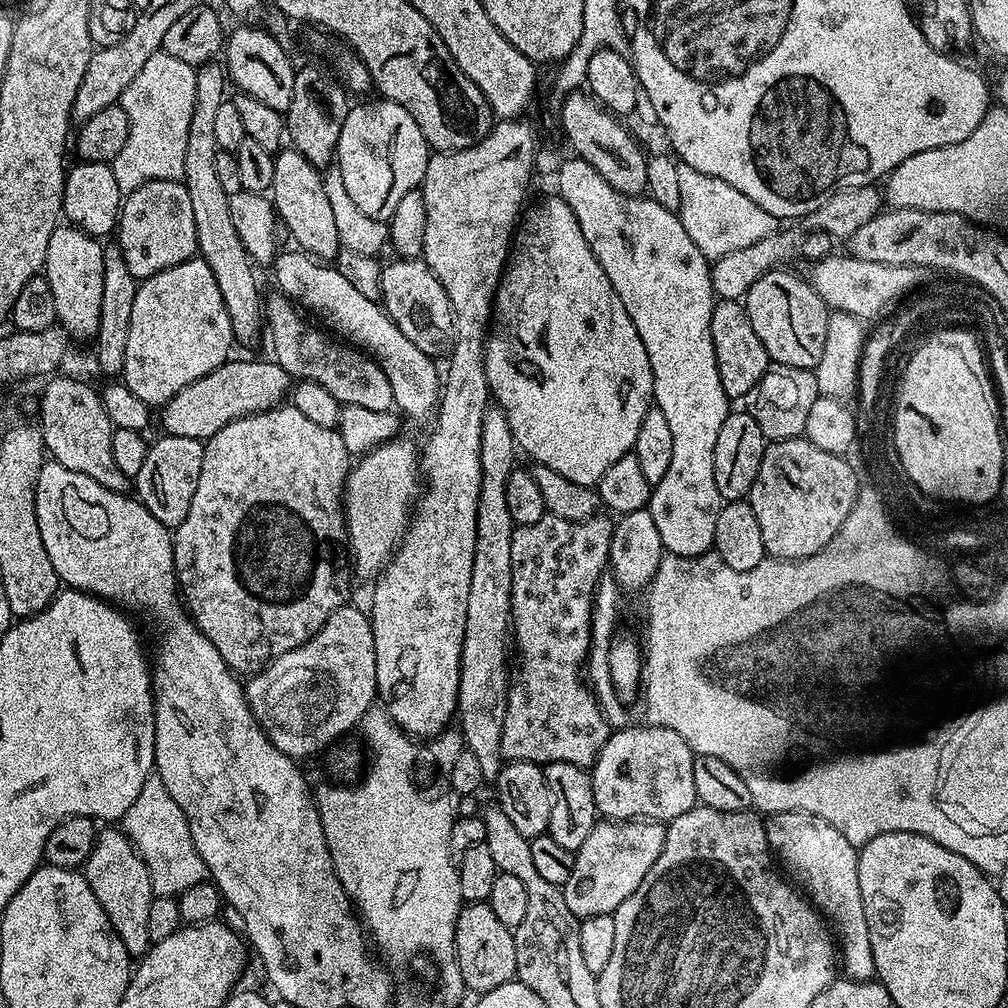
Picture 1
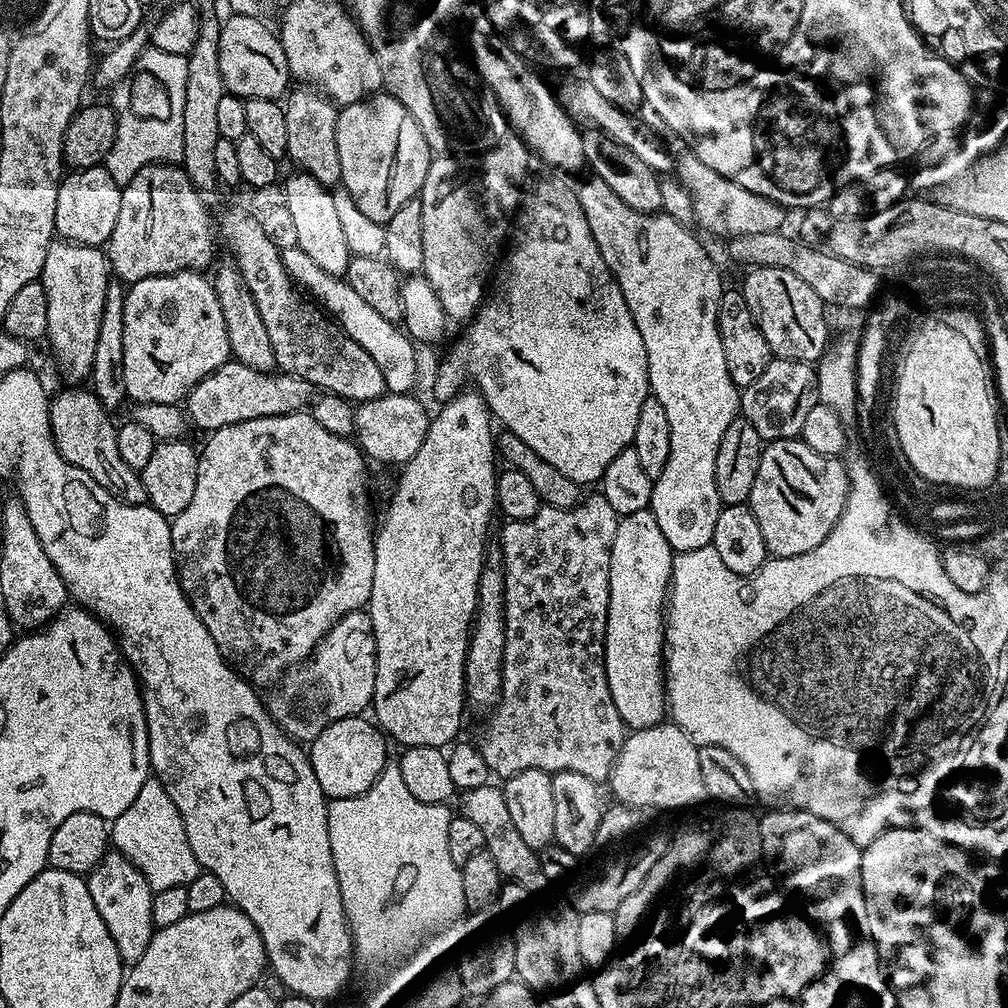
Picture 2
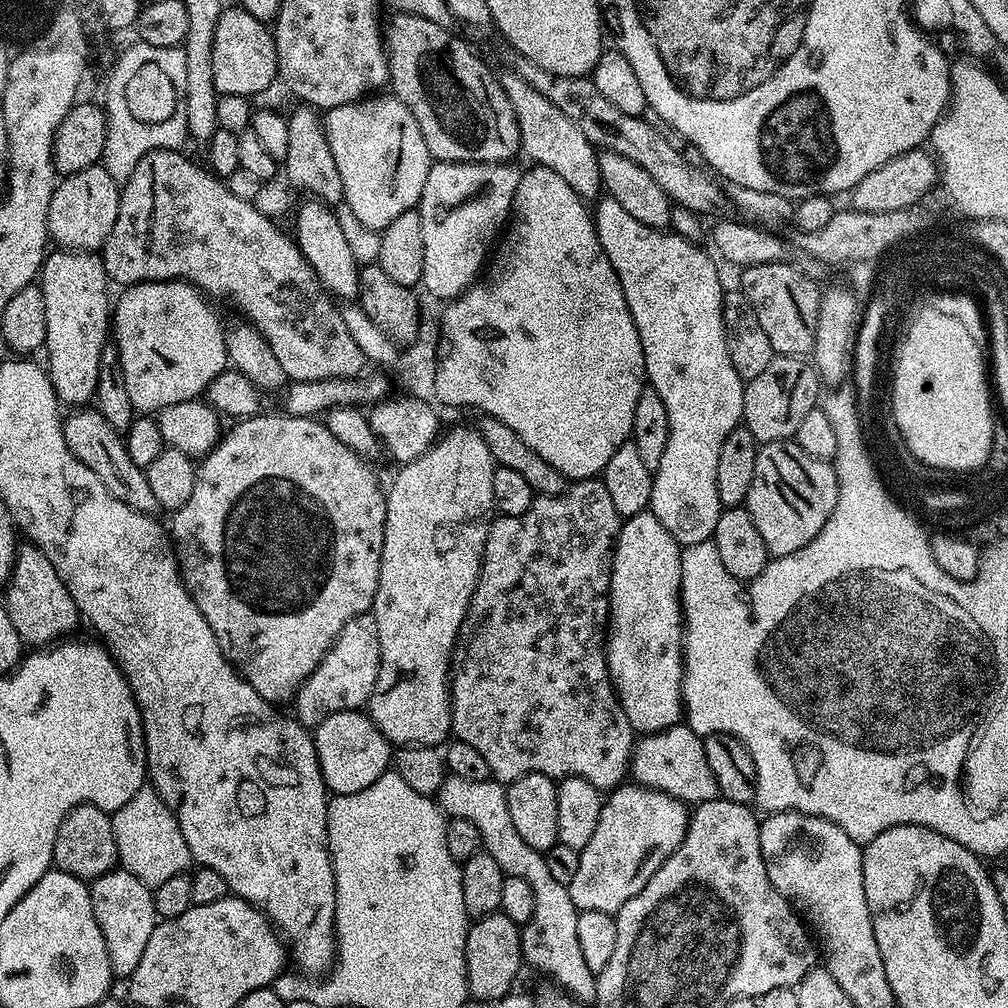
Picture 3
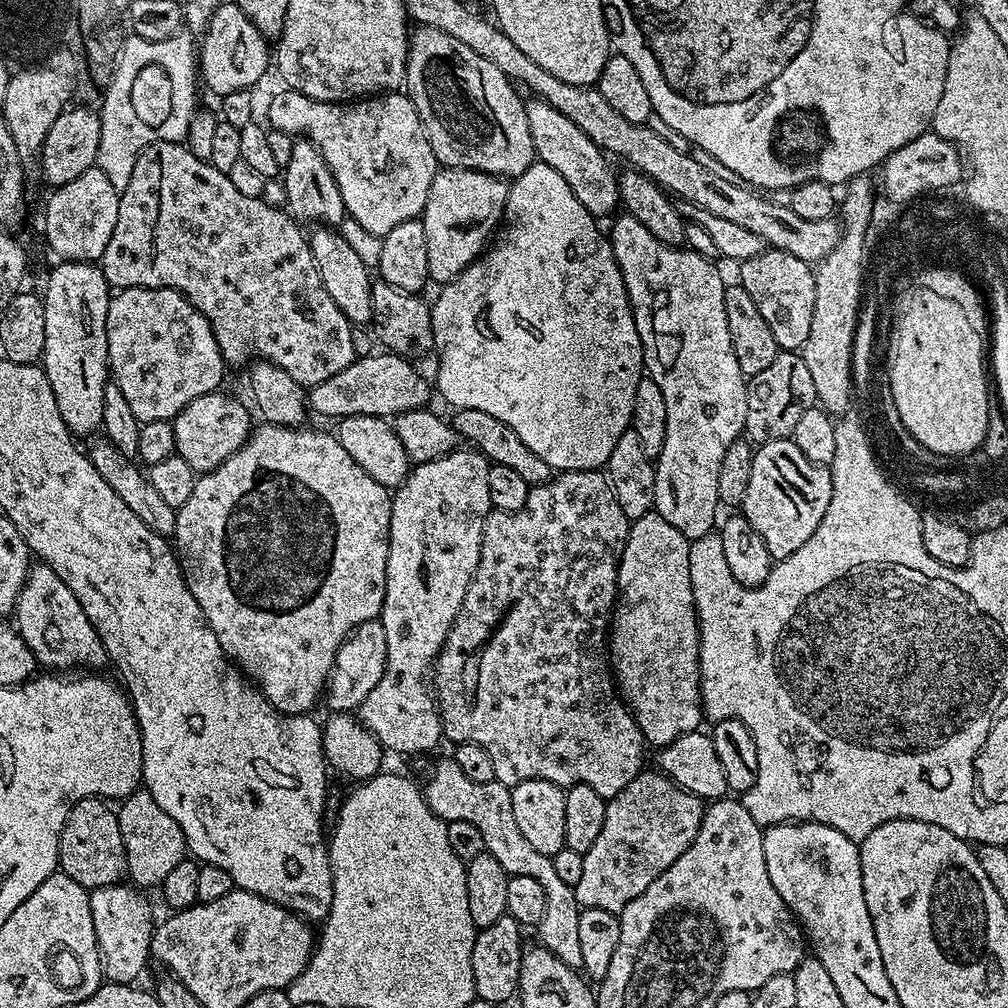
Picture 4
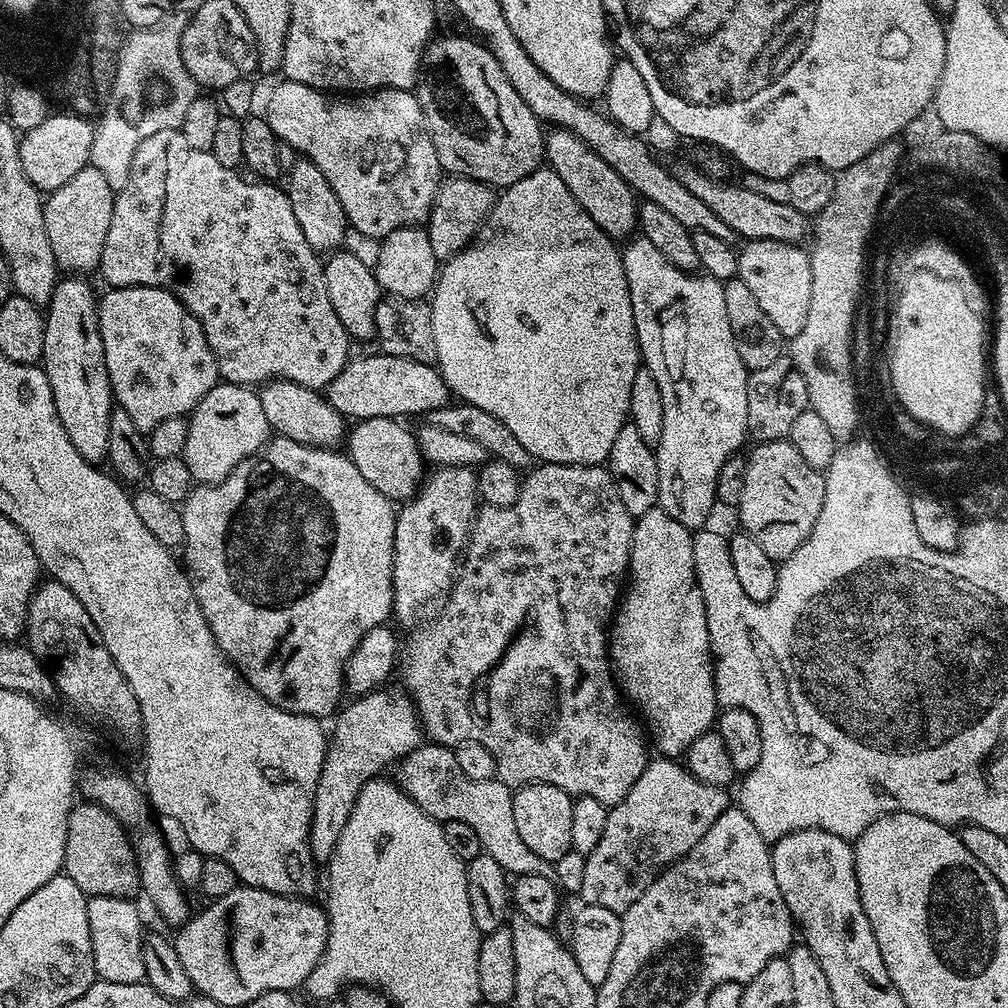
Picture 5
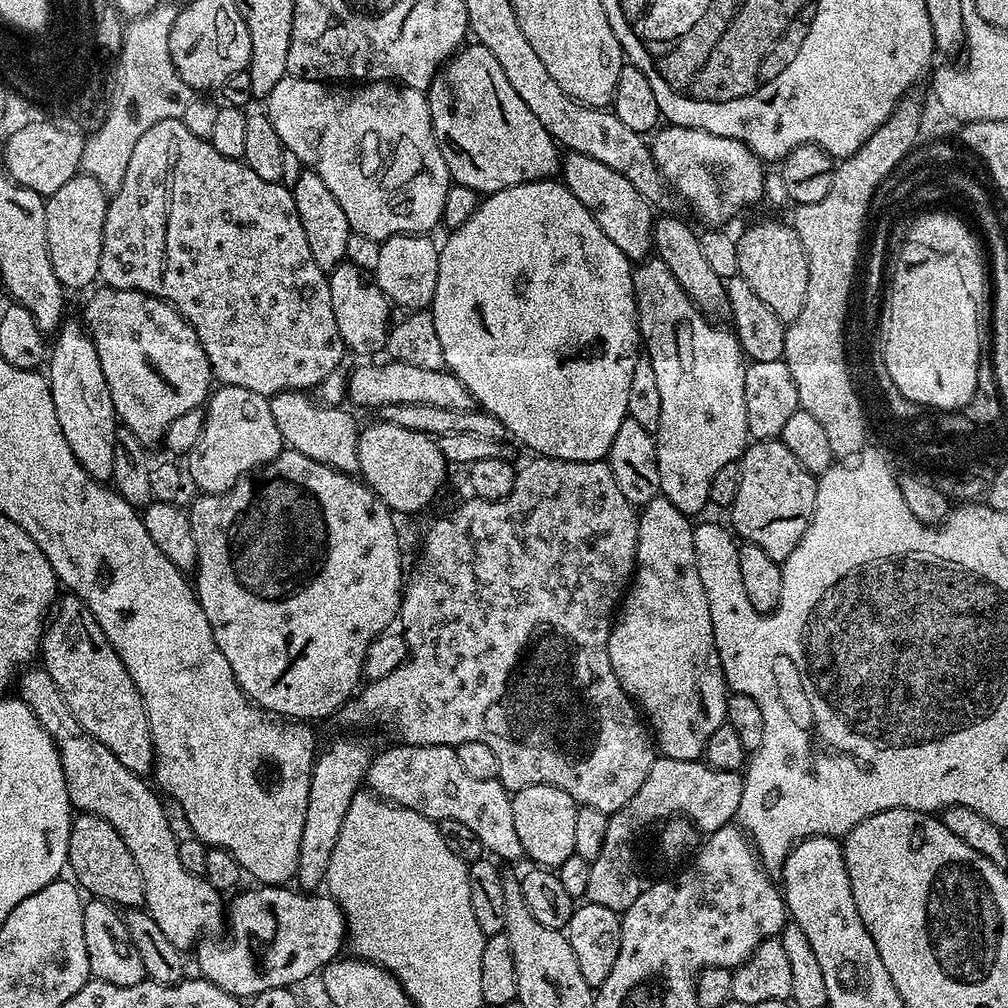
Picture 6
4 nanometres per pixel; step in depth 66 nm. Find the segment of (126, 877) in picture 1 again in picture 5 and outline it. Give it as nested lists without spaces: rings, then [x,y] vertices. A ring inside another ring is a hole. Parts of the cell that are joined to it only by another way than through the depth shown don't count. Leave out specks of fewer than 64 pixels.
[[[89,896],[86,918],[90,922],[90,946],[97,977],[106,982],[138,984],[145,979],[143,968],[144,936],[140,932],[140,912],[132,900]]]

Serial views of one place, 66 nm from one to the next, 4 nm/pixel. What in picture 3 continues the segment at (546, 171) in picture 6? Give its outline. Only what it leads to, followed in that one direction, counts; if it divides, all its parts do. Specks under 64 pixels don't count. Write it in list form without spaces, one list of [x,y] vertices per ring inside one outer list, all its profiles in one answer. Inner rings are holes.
[[[396,12],[393,20],[386,24],[386,51],[388,53],[388,79],[390,81],[391,91],[400,99],[404,105],[414,114],[414,118],[418,122],[418,126],[422,130],[422,138],[428,147],[428,155],[433,161],[439,162],[449,160],[450,162],[478,162],[479,164],[506,164],[515,161],[521,155],[520,131],[518,130],[518,122],[514,110],[510,106],[510,98],[506,98],[504,87],[500,85],[500,76],[492,73],[490,69],[484,65],[484,60],[480,56],[476,56],[476,52],[464,40],[459,40],[454,33],[445,25],[430,22],[430,18],[418,18],[414,14],[406,14],[405,12]]]

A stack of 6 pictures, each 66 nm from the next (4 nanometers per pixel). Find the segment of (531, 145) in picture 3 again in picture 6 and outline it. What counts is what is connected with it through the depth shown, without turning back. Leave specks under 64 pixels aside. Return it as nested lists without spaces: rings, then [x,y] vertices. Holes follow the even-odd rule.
[[[568,152],[562,160],[562,182],[571,190],[574,198],[578,198],[578,202],[590,210],[602,234],[606,234],[606,238],[610,238],[610,242],[614,242],[614,246],[618,246],[618,250],[622,250],[628,260],[643,261],[653,251],[654,209],[646,198],[642,198],[642,194],[638,194],[638,190],[634,190],[634,186],[630,186],[626,178],[622,178],[622,174],[618,174],[618,170],[610,170],[610,166],[602,166],[602,162],[586,154]]]

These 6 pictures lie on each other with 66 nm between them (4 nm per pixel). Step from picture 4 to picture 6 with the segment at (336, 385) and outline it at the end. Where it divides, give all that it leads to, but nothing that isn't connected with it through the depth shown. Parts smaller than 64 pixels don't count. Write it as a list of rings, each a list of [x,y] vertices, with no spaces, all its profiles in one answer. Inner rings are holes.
[[[389,359],[388,364],[372,364],[376,362],[364,362],[361,368],[352,372],[348,380],[348,396],[360,408],[373,408],[379,410],[391,404],[413,404],[422,402],[422,406],[438,406],[442,410],[458,410],[459,412],[471,412],[477,407],[476,400],[458,382],[453,372],[447,370],[425,370],[419,366],[406,366],[406,362],[398,362]]]

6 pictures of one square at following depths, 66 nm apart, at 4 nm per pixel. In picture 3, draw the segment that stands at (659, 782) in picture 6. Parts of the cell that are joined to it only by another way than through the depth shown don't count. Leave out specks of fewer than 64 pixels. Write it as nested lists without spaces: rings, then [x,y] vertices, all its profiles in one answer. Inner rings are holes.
[[[625,782],[619,788],[611,789],[604,800],[598,827],[594,829],[590,842],[580,849],[578,874],[574,874],[574,882],[567,885],[570,898],[574,898],[574,906],[580,912],[602,910],[613,914],[626,906],[626,902],[630,902],[630,898],[634,898],[634,894],[638,894],[638,890],[650,882],[654,870],[658,870],[658,866],[662,866],[662,862],[666,862],[666,858],[678,850],[688,829],[689,819],[689,805],[665,792],[635,782]]]

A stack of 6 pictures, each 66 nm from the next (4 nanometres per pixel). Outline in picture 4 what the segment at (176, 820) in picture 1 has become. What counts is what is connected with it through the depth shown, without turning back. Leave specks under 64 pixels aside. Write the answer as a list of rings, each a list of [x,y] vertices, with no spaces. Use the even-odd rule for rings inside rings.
[[[146,790],[131,792],[123,797],[116,817],[122,830],[122,842],[126,846],[127,879],[141,890],[155,889],[178,866],[178,862],[186,859],[188,844],[182,834],[182,826],[154,802],[154,798]]]

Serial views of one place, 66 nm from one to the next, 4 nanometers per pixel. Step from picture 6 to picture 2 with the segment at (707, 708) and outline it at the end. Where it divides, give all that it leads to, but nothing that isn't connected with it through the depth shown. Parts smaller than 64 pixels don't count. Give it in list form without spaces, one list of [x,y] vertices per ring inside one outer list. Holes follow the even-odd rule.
[[[648,508],[635,514],[620,517],[618,530],[614,530],[614,546],[610,546],[610,590],[608,613],[604,635],[604,669],[610,686],[610,698],[618,706],[625,729],[649,728],[661,723],[666,716],[666,673],[664,671],[664,621],[668,584],[672,581],[672,557],[670,542],[658,527],[658,518]]]

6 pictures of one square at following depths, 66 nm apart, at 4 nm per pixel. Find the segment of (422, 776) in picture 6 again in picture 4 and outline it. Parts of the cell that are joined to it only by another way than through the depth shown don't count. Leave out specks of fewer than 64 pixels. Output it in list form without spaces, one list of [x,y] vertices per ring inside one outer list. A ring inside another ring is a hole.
[[[448,758],[437,762],[436,769],[428,776],[428,785],[423,785],[422,791],[424,801],[430,806],[432,813],[441,820],[472,823],[482,834],[484,850],[498,858],[498,862],[502,862],[502,870],[506,870],[509,876],[526,874],[530,878],[538,878],[542,890],[546,892],[546,914],[542,914],[542,922],[538,925],[539,943],[546,950],[550,950],[554,958],[562,958],[566,966],[582,969],[582,949],[578,938],[581,906],[576,901],[576,890],[558,879],[552,857],[538,854],[538,850],[534,850],[534,846],[526,842],[522,830],[518,830],[518,821],[514,818],[511,787],[500,784],[495,779],[485,784],[470,782],[470,778],[462,774],[458,762],[454,758]]]

